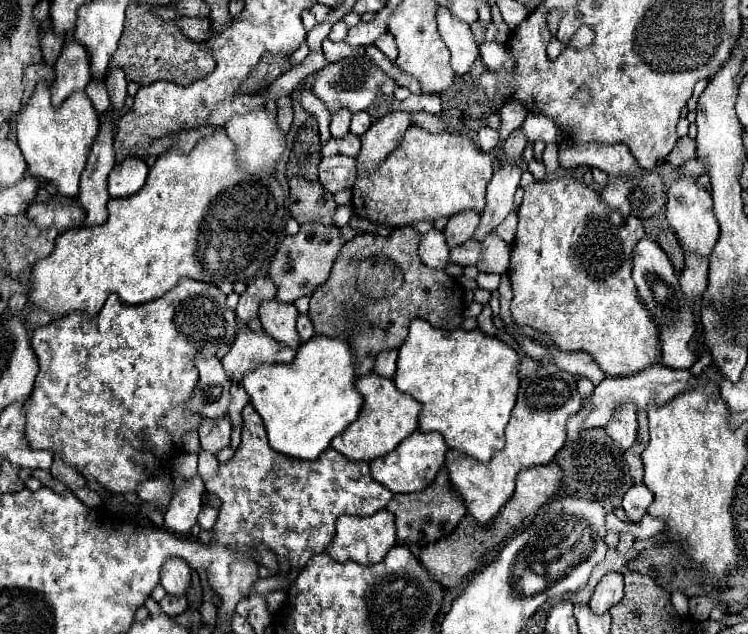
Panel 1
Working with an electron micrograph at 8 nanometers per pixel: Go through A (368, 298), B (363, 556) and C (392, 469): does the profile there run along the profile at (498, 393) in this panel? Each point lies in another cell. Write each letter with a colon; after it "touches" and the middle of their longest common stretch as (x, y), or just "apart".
A: touches (427, 322)
B: apart
C: touches (437, 432)

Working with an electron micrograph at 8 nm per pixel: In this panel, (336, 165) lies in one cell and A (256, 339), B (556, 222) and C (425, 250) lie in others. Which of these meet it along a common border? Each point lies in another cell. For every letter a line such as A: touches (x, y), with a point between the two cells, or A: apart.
A: apart
B: apart
C: apart

